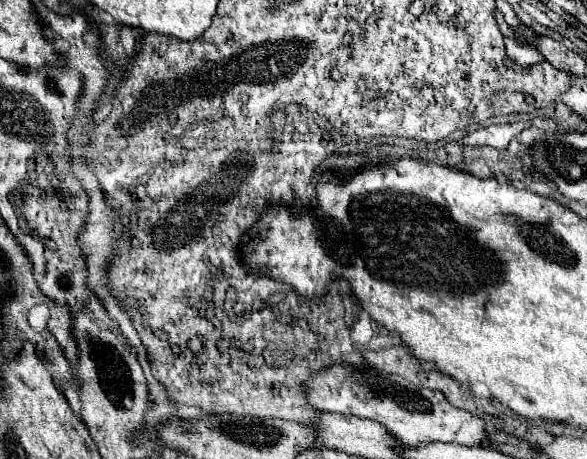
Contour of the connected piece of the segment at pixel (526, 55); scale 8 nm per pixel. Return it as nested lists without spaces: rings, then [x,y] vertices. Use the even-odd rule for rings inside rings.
[[[505,37],[505,49],[507,49],[507,55],[511,59],[515,59],[517,63],[521,63],[521,65],[531,65],[531,63],[543,61],[543,57],[533,47],[523,45],[523,43],[517,43],[511,37]]]

